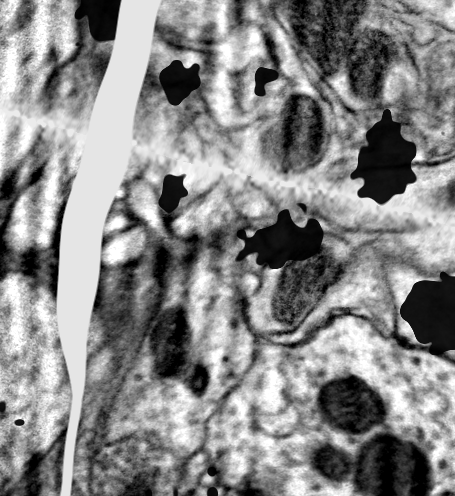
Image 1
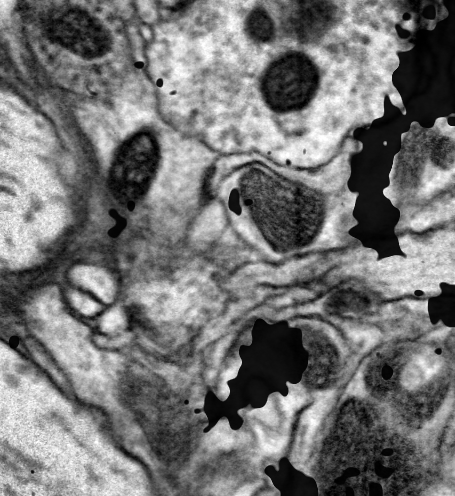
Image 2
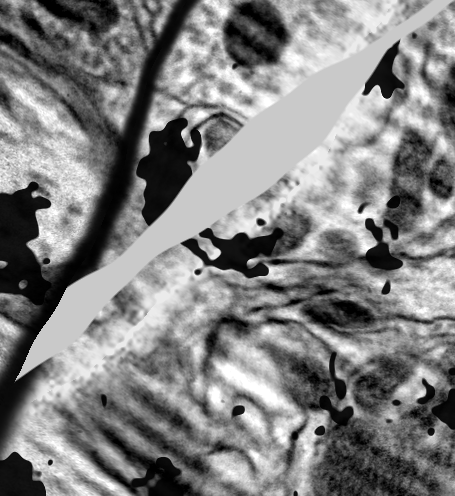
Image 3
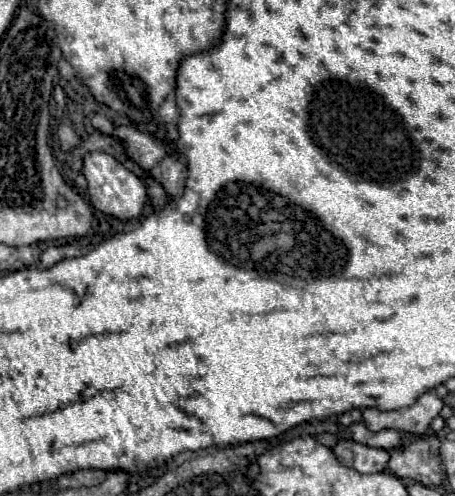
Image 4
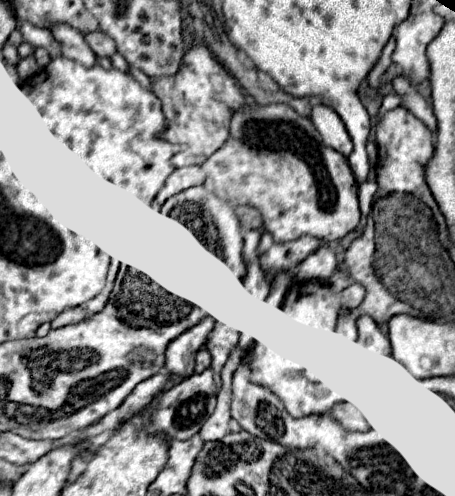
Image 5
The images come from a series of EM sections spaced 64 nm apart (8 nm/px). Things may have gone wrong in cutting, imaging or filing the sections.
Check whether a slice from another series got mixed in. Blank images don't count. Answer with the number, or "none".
4

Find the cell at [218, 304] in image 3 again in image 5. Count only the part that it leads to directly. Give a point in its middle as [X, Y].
[274, 257]

